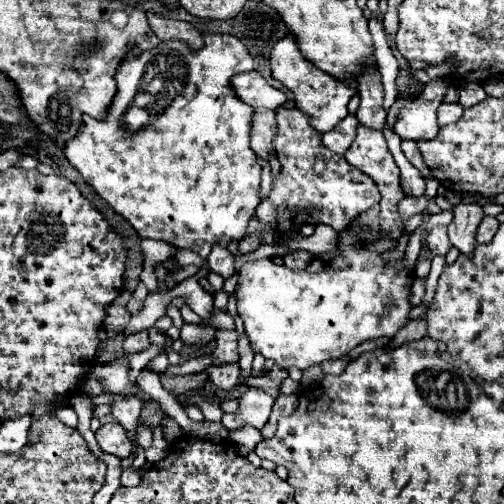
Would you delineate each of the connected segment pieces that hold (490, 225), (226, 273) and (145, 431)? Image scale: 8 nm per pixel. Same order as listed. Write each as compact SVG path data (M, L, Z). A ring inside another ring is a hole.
M486 216L482 220L482 224L478 226L478 232L476 232L478 244L488 244L492 240L492 236L496 234L496 230L498 230L498 220L492 216Z
M214 246L214 248L212 248L212 252L210 252L210 256L208 256L208 266L210 266L210 270L218 272L224 280L236 274L234 256L232 256L226 248L222 248L222 246Z
M138 420L136 440L138 440L138 444L140 444L142 448L150 448L150 444L152 444L152 432L150 432L150 428L146 428L146 426L144 426L144 422L142 422L142 420Z

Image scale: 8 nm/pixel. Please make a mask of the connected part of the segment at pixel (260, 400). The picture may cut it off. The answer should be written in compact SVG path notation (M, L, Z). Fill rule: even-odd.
M248 388L240 398L238 410L234 414L224 414L222 424L228 430L238 430L244 426L254 426L260 430L268 422L272 404L274 398L268 392L260 388Z

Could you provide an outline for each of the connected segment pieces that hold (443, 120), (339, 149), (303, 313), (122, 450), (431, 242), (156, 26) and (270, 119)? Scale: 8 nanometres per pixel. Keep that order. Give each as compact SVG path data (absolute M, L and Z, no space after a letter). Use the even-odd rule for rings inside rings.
M444 102L444 104L438 108L438 124L444 126L444 124L450 124L450 122L456 122L456 120L462 116L462 112L464 112L462 104L458 104L458 102L446 104L446 102Z
M346 116L334 130L322 134L324 146L336 154L344 154L356 136L356 126L358 126L356 116Z
M340 236L340 256L316 274L294 272L286 266L274 264L272 260L246 262L240 268L236 286L238 314L244 320L246 336L254 352L262 352L264 358L272 358L280 368L296 366L298 370L306 370L324 360L342 358L366 340L376 340L380 336L392 338L402 326L406 326L408 312L412 308L408 302L408 282L412 274L404 268L392 270L392 266L384 264L378 252L358 248L358 242L360 238L356 236Z
M120 424L100 426L100 430L96 432L96 440L98 440L98 446L104 454L118 456L120 460L130 458L134 454L132 442L130 442L130 438L126 436L126 430Z
M436 226L430 236L428 236L428 248L432 250L434 256L446 256L448 250L452 248L448 234L446 234L446 226Z
M148 12L148 22L160 40L180 40L180 42L188 44L192 50L200 50L204 46L202 34L188 22L164 20L162 16L156 16L152 12Z
M254 110L252 128L250 128L250 144L252 144L252 150L264 160L270 160L272 156L268 148L272 146L274 132L276 132L276 114L270 110Z

